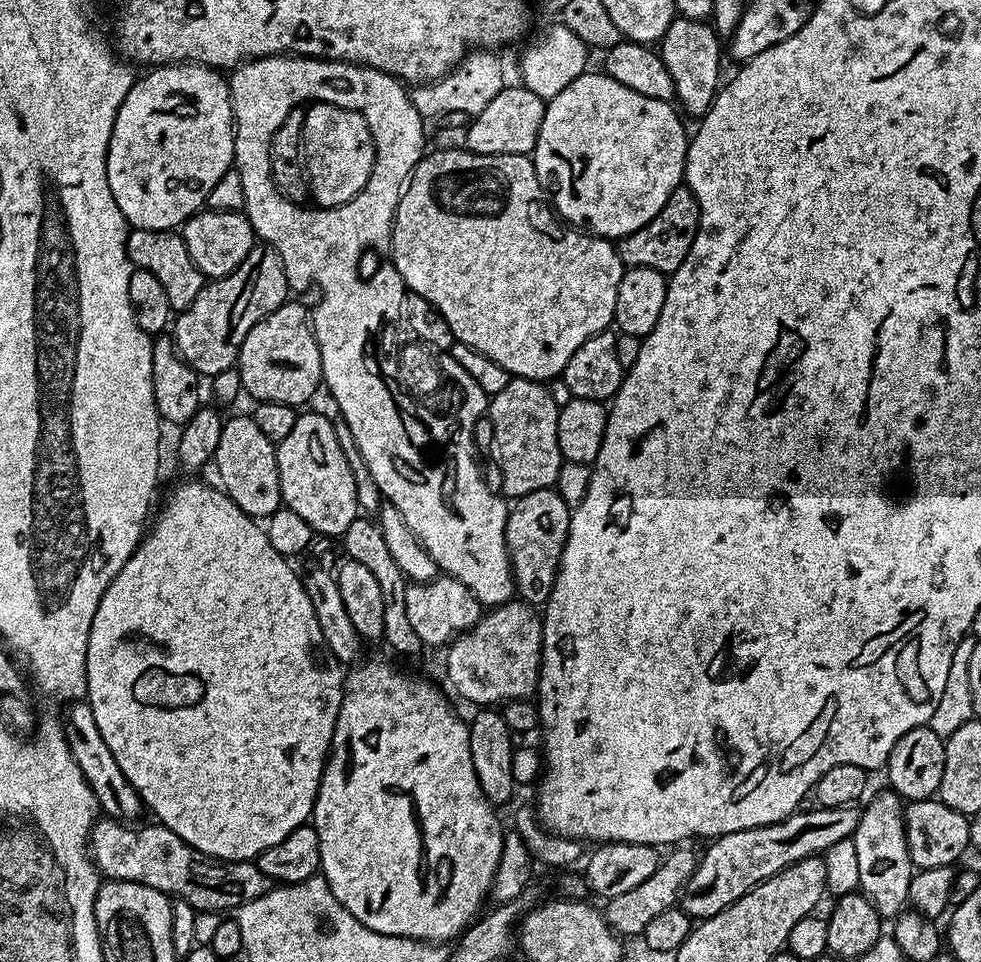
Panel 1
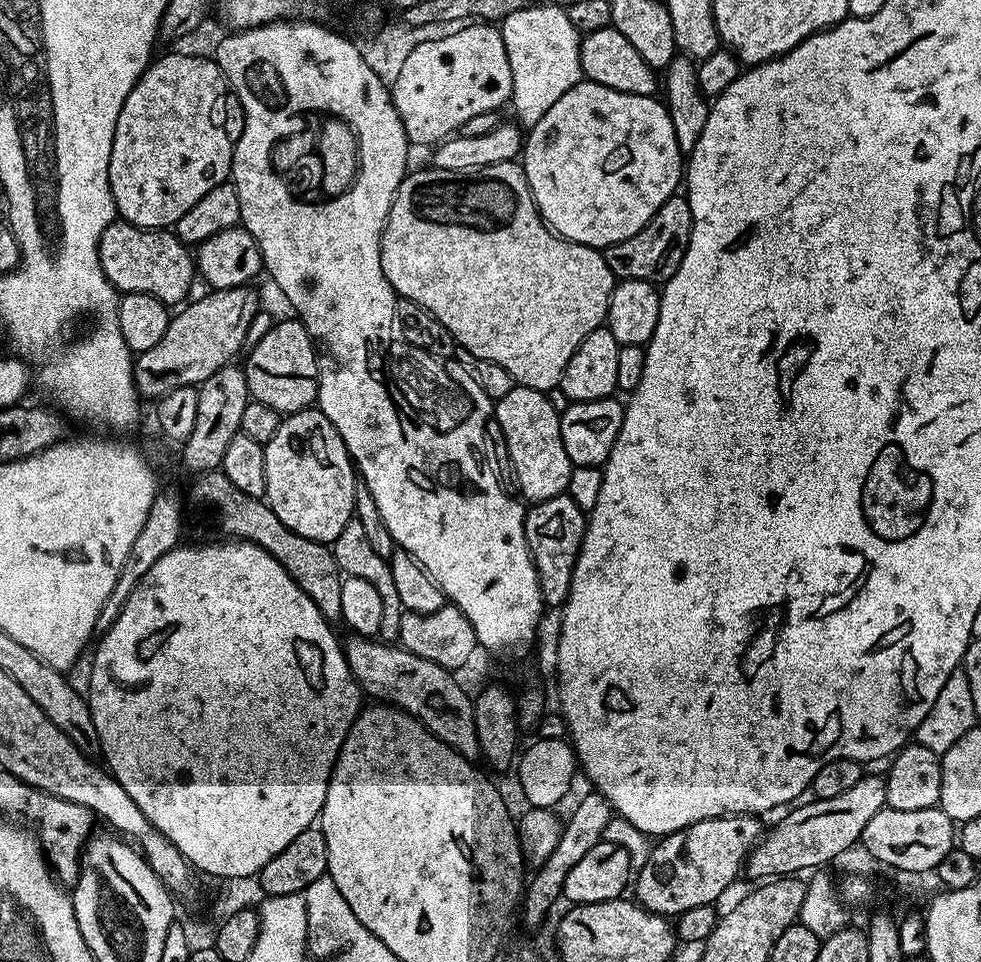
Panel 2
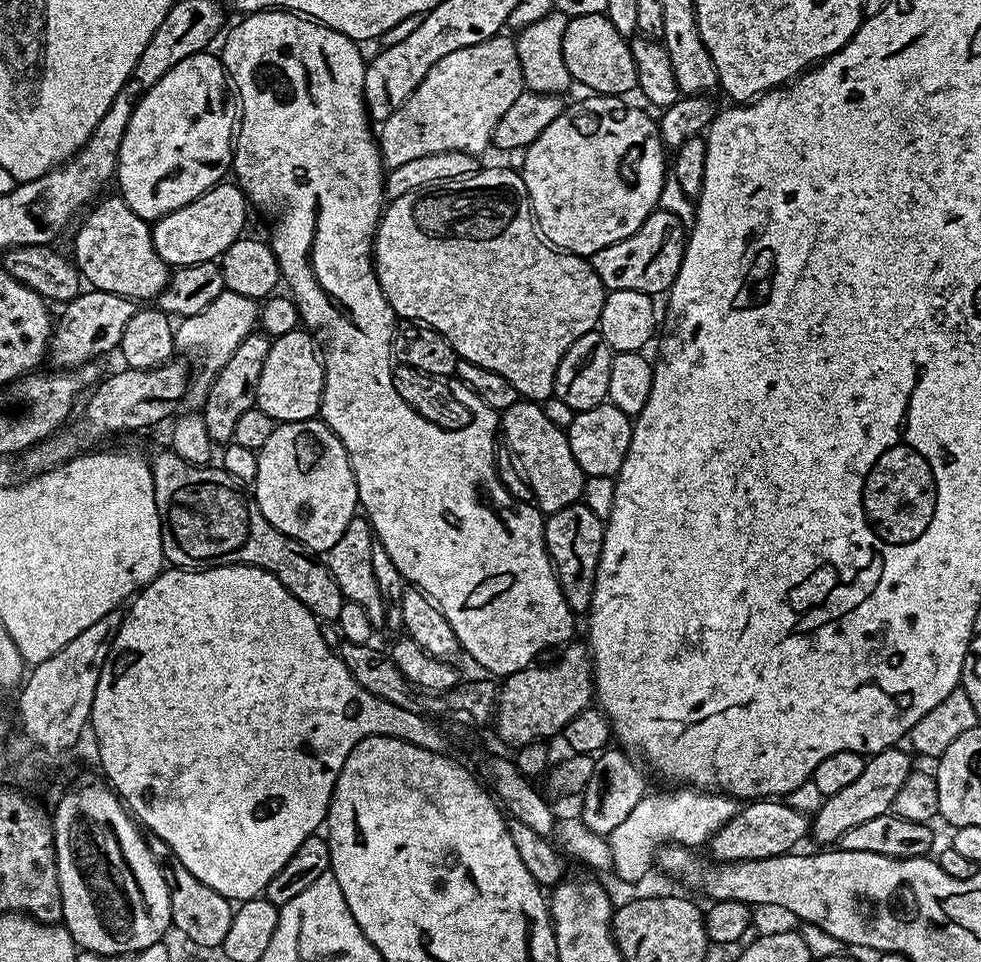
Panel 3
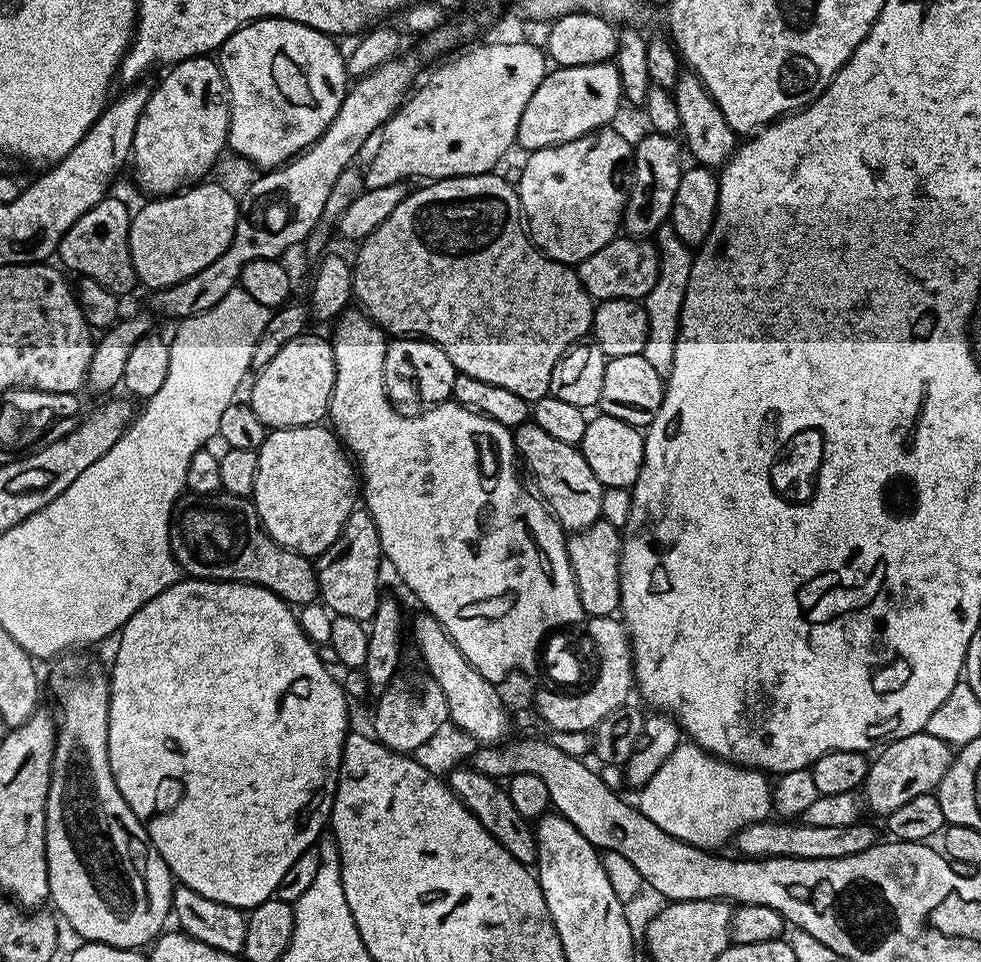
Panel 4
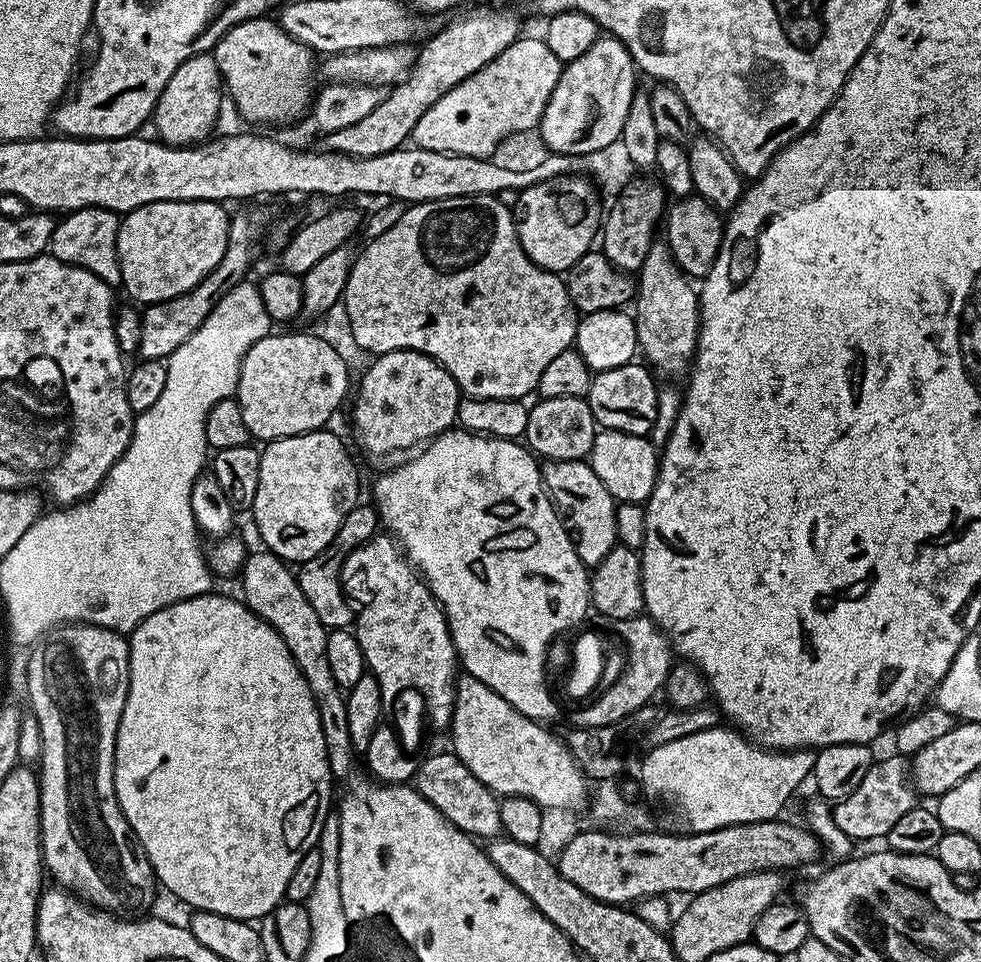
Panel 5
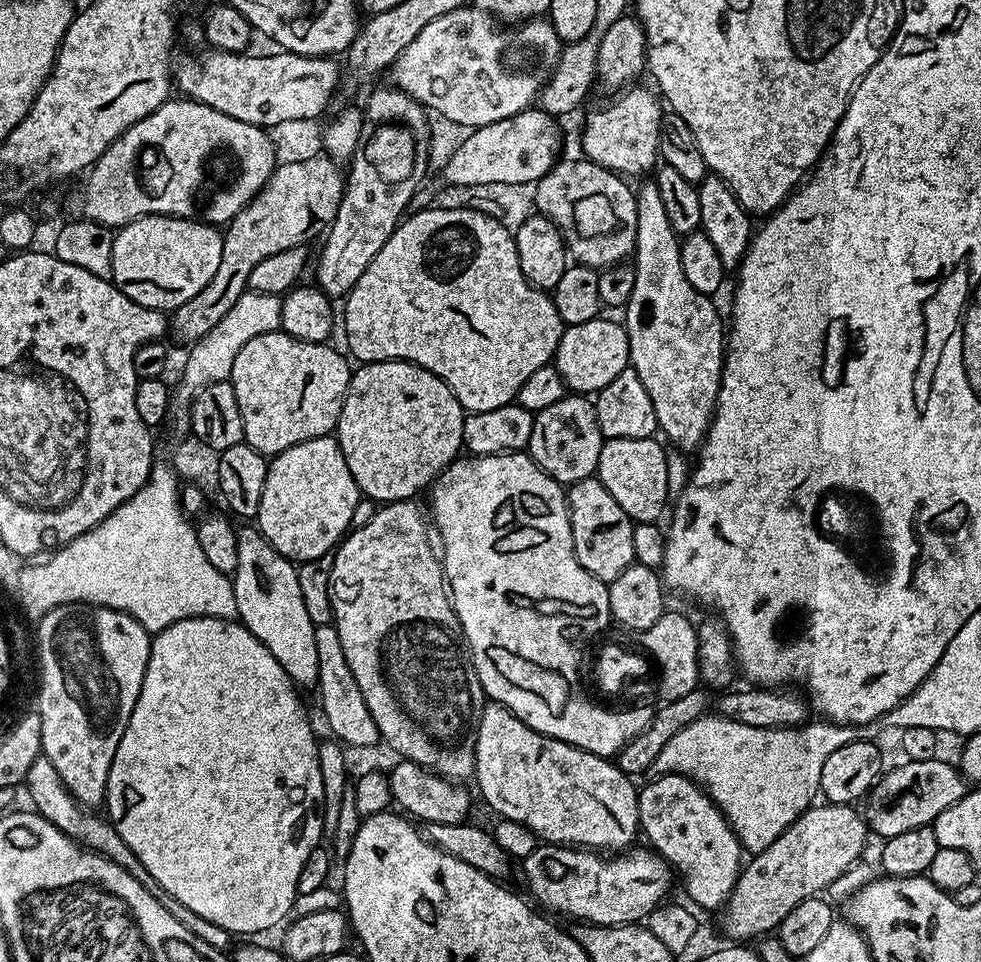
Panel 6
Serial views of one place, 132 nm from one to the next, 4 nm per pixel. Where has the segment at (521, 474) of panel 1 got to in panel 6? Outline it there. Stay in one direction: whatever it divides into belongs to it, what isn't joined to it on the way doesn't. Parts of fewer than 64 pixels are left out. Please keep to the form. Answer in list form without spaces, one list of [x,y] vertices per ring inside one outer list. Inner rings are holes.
[[[596,476],[567,485],[568,517],[578,562],[596,580],[611,582],[634,563],[634,522]]]

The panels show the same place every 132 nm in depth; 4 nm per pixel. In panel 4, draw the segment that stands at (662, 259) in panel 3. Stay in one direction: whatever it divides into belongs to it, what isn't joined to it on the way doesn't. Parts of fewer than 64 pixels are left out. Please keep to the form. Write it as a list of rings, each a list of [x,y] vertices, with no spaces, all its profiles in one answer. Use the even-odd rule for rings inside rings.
[[[620,234],[615,240],[602,246],[602,250],[590,254],[590,258],[575,265],[575,270],[582,286],[591,294],[593,301],[643,301],[658,280],[659,254],[651,239],[633,238],[627,234]]]

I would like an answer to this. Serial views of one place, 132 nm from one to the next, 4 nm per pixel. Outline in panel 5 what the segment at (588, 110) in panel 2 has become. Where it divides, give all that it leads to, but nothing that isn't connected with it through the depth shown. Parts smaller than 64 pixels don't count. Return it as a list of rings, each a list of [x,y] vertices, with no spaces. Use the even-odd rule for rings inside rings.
[[[580,174],[564,175],[552,180],[538,182],[529,188],[518,192],[516,204],[514,203],[514,219],[516,221],[516,233],[520,239],[522,250],[540,268],[557,274],[567,273],[568,269],[578,262],[593,247],[592,239],[597,239],[602,228],[602,212],[595,208],[597,189],[591,179],[583,180]]]

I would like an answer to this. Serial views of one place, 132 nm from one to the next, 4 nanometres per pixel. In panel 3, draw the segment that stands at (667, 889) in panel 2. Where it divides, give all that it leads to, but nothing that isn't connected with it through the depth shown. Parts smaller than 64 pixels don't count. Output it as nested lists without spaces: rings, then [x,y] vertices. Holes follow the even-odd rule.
[[[765,798],[745,803],[721,828],[712,833],[711,859],[722,864],[733,864],[789,855],[795,849],[792,847],[802,843],[804,836],[806,840],[809,835],[810,816],[809,813],[799,812],[784,803],[788,802],[780,798]]]

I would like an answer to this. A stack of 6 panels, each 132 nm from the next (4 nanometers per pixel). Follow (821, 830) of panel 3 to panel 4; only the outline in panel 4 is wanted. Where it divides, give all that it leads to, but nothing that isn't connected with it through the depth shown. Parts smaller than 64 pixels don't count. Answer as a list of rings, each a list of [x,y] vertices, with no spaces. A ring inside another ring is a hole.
[[[925,730],[906,738],[898,738],[879,752],[880,757],[873,759],[868,765],[868,773],[862,785],[862,800],[867,811],[869,808],[874,815],[886,818],[894,810],[898,810],[898,806],[910,802],[910,798],[918,798],[918,794],[927,792],[935,793],[952,764],[954,748]]]

